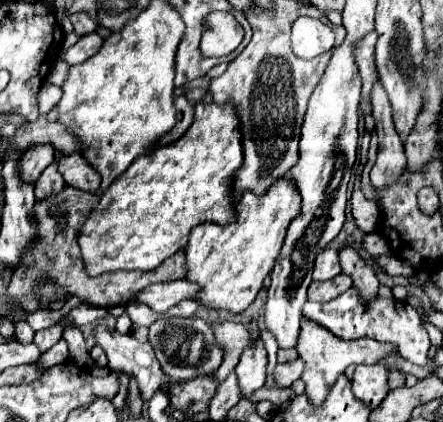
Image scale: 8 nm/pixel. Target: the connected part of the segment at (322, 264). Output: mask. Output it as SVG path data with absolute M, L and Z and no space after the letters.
M322 250L316 256L316 264L314 264L314 280L330 280L334 276L338 276L340 270L340 262L338 262L338 252L336 250Z

